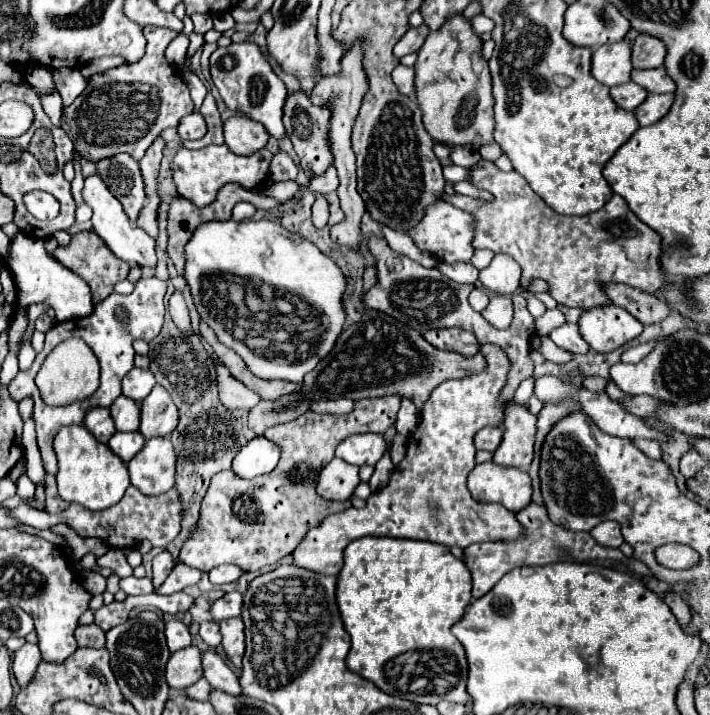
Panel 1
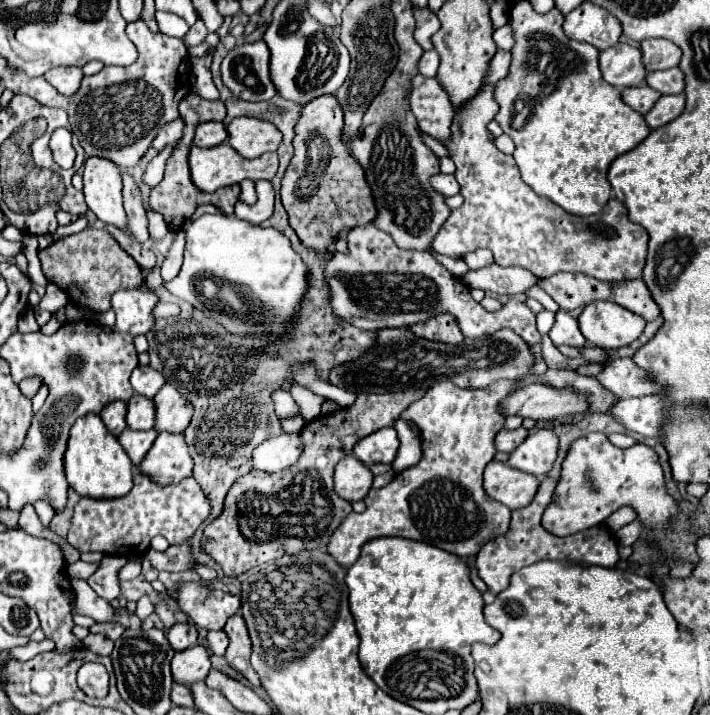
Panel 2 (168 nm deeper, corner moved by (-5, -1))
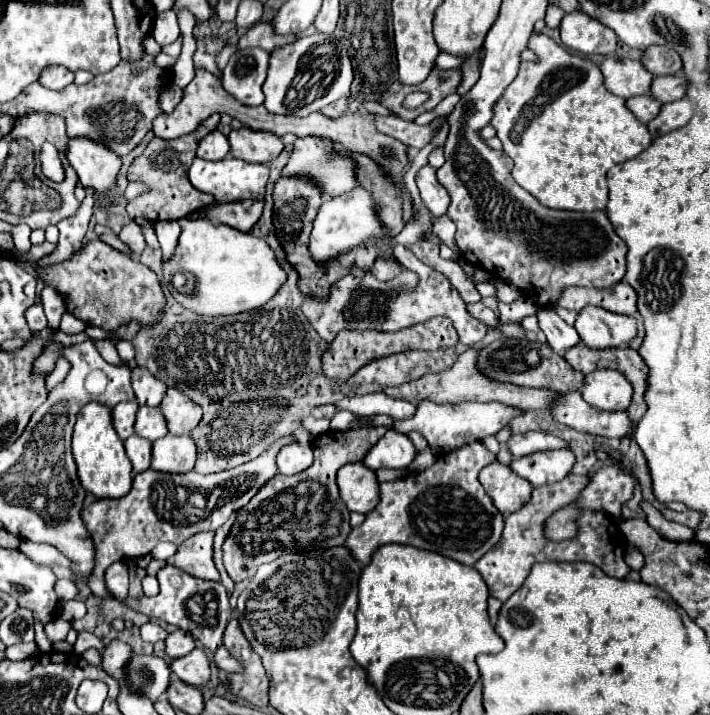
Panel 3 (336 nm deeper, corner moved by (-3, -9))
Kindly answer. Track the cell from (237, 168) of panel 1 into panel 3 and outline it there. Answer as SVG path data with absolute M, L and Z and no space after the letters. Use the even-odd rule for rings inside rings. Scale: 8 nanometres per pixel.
M196 157L188 171L188 179L202 193L210 193L216 199L216 203L228 203L236 199L262 199L268 173L270 173L270 165L244 163L234 157L226 157L224 161L204 161Z

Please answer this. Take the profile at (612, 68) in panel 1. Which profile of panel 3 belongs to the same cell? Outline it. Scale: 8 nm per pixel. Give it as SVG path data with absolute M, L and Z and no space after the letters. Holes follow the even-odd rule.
M606 57L600 65L600 71L604 73L604 85L622 99L650 93L650 83L654 75L646 71L642 61Z

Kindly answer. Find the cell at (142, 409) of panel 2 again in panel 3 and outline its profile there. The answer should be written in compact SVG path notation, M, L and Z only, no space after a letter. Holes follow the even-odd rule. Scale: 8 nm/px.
M142 405L138 409L134 429L136 429L136 435L140 435L148 441L156 441L168 433L166 419L164 419L160 407L146 407L146 405Z

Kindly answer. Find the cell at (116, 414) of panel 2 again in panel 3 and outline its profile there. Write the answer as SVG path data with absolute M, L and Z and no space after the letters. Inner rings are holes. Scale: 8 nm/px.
M124 401L118 403L112 409L112 419L114 419L114 429L122 439L128 439L134 433L134 421L136 421L136 411L138 411L138 401Z

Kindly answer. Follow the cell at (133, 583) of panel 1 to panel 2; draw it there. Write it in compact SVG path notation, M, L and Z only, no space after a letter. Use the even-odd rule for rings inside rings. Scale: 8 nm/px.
M142 595L142 597L136 601L136 615L138 615L140 619L146 619L152 611L154 611L154 605L150 603L148 595Z

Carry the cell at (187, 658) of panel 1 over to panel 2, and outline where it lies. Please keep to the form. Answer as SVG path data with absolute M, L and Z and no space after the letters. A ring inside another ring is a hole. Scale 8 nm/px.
M202 645L178 651L172 659L172 675L176 683L192 685L204 681L210 671L210 655Z

